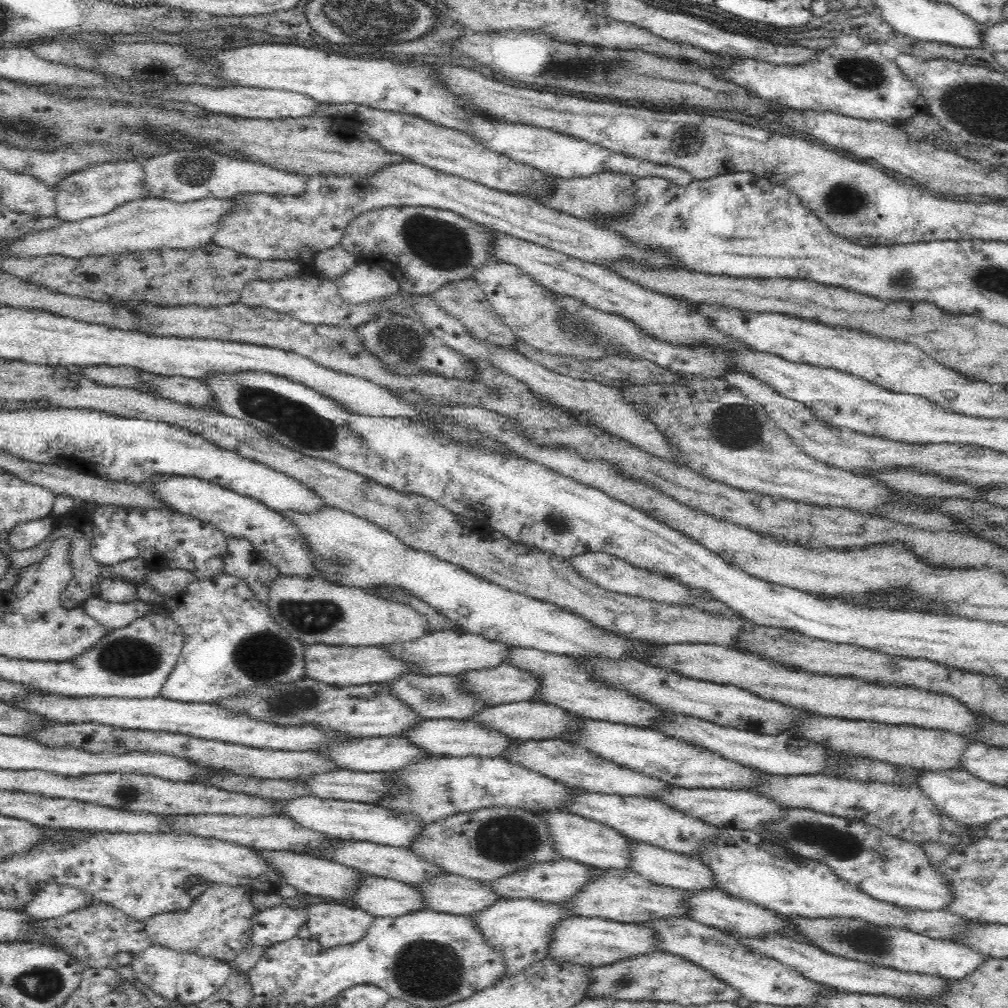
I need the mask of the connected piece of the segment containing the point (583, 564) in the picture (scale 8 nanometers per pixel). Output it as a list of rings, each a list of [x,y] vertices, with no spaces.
[[[588,552],[574,556],[570,560],[572,560],[572,567],[577,570],[578,575],[585,578],[588,582],[610,592],[636,596],[660,603],[691,604],[694,608],[698,608],[698,610],[705,610],[710,614],[723,614],[730,618],[738,615],[723,602],[716,601],[716,599],[713,601],[700,601],[696,597],[690,597],[688,587],[678,580],[666,579],[666,577],[658,573],[650,573],[649,571],[636,568],[623,559],[605,554],[605,552]]]

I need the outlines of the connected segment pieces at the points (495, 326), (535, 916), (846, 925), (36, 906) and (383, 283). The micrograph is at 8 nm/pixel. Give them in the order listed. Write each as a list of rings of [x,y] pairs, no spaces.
[[[472,278],[445,284],[430,295],[435,298],[435,302],[439,304],[440,308],[460,320],[470,336],[473,336],[476,340],[515,350],[517,336],[511,331],[511,328],[508,328],[501,321],[486,293],[481,290],[480,285]]]
[[[506,899],[496,902],[492,908],[472,916],[486,943],[492,948],[499,948],[506,965],[506,977],[516,975],[528,969],[534,962],[550,957],[552,934],[566,918],[576,918],[572,911],[562,906],[538,900]]]
[[[792,916],[790,922],[824,952],[896,971],[934,975],[958,982],[972,976],[987,959],[977,950],[961,943],[933,940],[908,930],[879,928],[874,924],[864,923],[864,920],[807,920]]]
[[[50,882],[32,897],[22,912],[34,919],[49,920],[88,908],[94,903],[94,897],[86,891],[69,884]]]
[[[364,263],[357,264],[344,276],[339,277],[336,284],[340,296],[348,304],[354,305],[368,304],[370,300],[394,294],[400,289],[386,269]]]

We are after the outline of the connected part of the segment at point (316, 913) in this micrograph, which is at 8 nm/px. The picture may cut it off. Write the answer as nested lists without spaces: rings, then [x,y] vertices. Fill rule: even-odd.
[[[316,904],[309,907],[307,918],[311,938],[324,948],[336,948],[344,945],[353,945],[368,933],[375,917],[357,907],[346,908],[340,904]]]

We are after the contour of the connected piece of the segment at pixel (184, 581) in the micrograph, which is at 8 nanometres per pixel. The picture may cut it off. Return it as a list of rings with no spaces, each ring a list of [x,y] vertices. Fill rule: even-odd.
[[[166,568],[151,571],[145,576],[142,583],[154,588],[158,594],[167,594],[174,597],[197,579],[197,576],[194,576],[193,572],[189,570]]]

